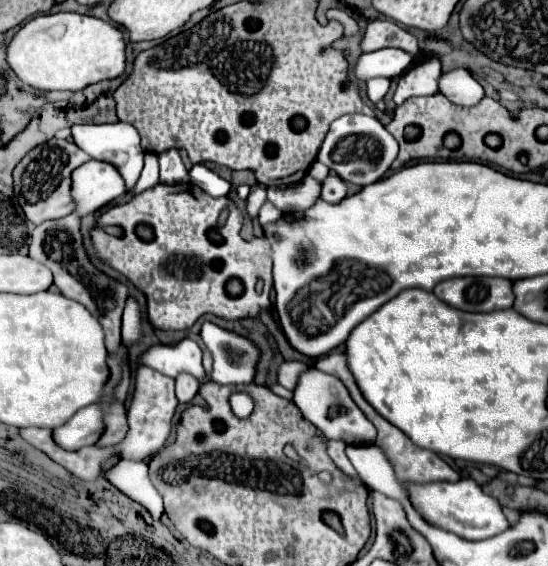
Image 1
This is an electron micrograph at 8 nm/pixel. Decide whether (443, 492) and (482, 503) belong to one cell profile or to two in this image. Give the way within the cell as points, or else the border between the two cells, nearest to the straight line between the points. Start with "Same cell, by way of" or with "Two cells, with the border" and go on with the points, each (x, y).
Same cell, by way of (461, 503)

